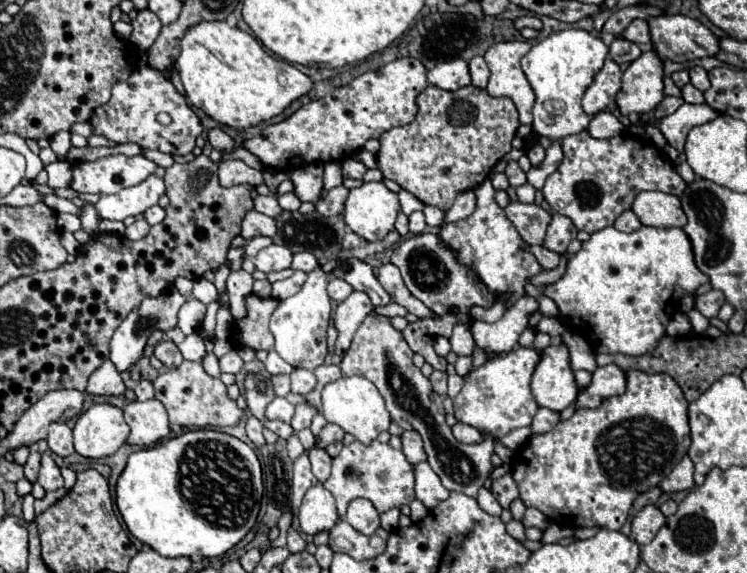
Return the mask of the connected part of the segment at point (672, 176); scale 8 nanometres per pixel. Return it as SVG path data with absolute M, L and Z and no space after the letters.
M582 130L580 134L566 136L560 144L564 158L558 170L548 176L542 194L554 212L572 218L574 226L588 234L612 226L614 220L630 208L640 190L662 190L680 196L686 188L686 182L676 174L670 160L632 134L598 140Z

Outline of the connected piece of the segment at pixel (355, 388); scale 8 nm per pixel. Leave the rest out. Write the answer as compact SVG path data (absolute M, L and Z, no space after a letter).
M346 376L336 382L330 382L322 390L322 414L326 416L328 422L342 426L348 434L352 434L356 440L362 444L370 444L376 440L376 436L390 426L390 414L386 410L384 398L380 396L378 388L362 378L362 376Z

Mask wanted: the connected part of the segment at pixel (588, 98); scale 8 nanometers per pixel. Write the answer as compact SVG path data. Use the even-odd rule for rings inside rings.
M606 58L602 70L594 76L592 84L588 86L582 98L584 112L588 116L602 112L610 102L614 102L620 86L622 86L622 70L612 58Z

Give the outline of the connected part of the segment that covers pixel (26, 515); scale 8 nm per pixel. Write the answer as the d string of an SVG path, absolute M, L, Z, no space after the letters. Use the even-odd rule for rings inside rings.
M31 493L23 497L22 503L22 513L23 518L27 523L30 523L36 519L35 510L34 510L35 498Z

